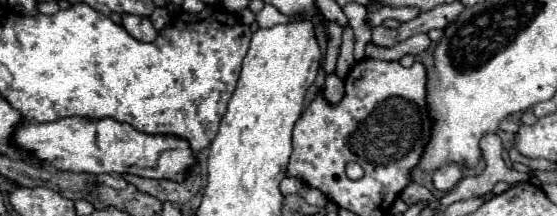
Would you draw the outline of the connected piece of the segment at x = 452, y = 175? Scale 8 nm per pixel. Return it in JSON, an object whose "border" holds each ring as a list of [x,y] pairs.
{"border":[[[441,167],[433,173],[433,187],[441,193],[451,191],[461,181],[461,167]]]}

